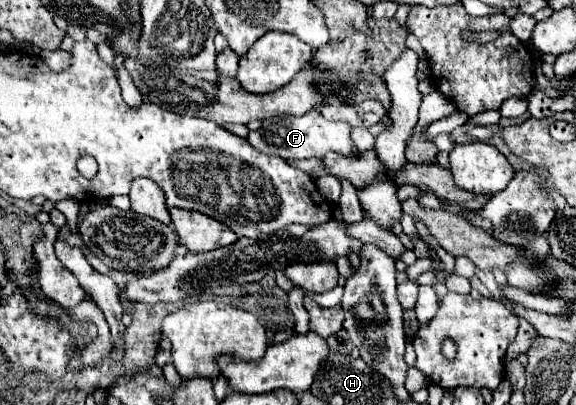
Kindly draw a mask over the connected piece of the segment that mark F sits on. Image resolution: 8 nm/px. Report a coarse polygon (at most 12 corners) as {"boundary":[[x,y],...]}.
{"boundary":[[317,109],[271,117],[247,141],[265,155],[357,153],[347,121]]}

